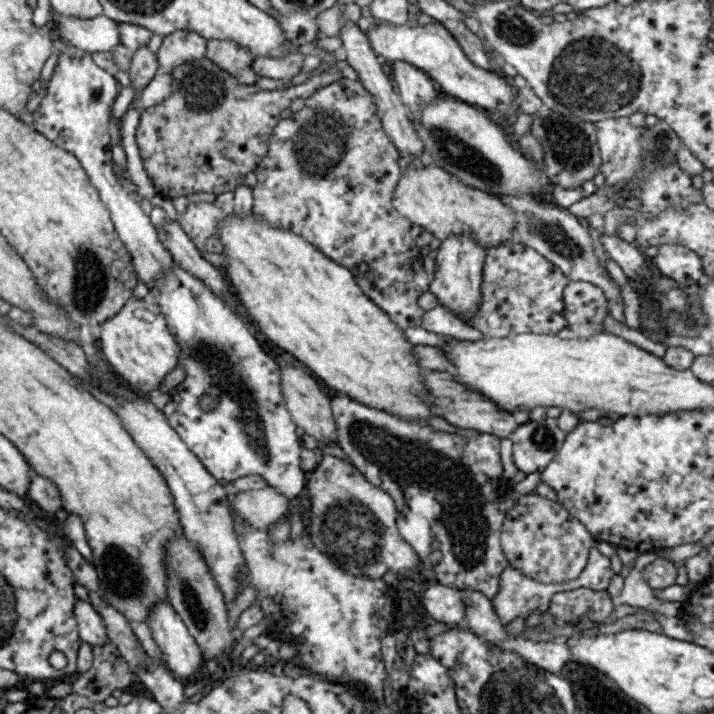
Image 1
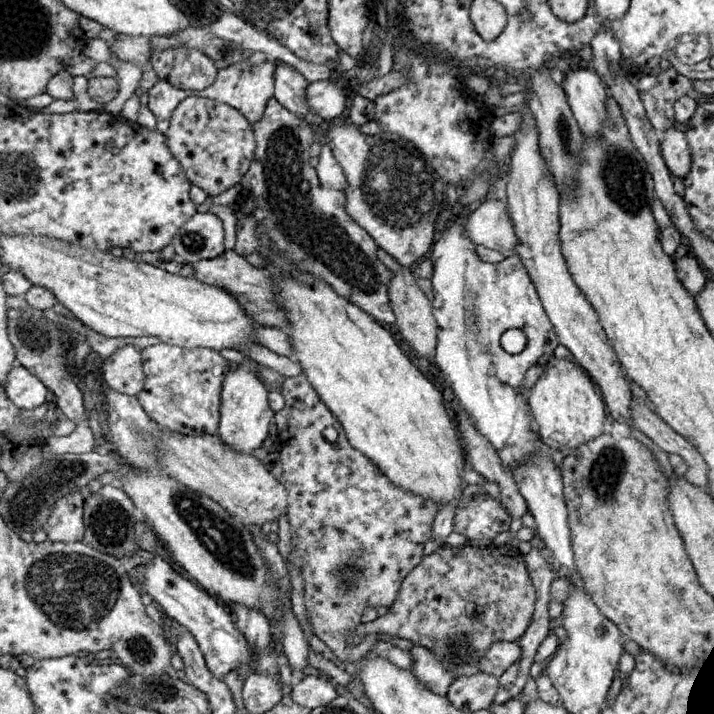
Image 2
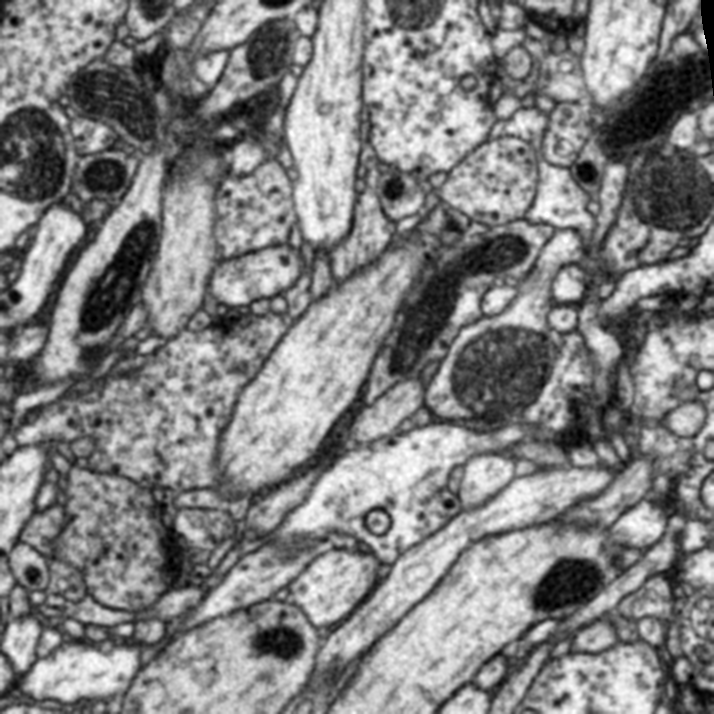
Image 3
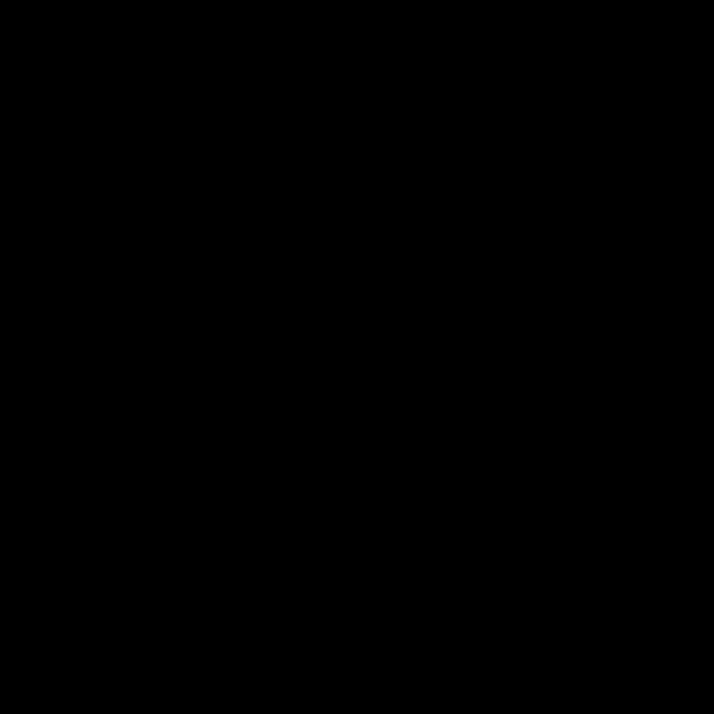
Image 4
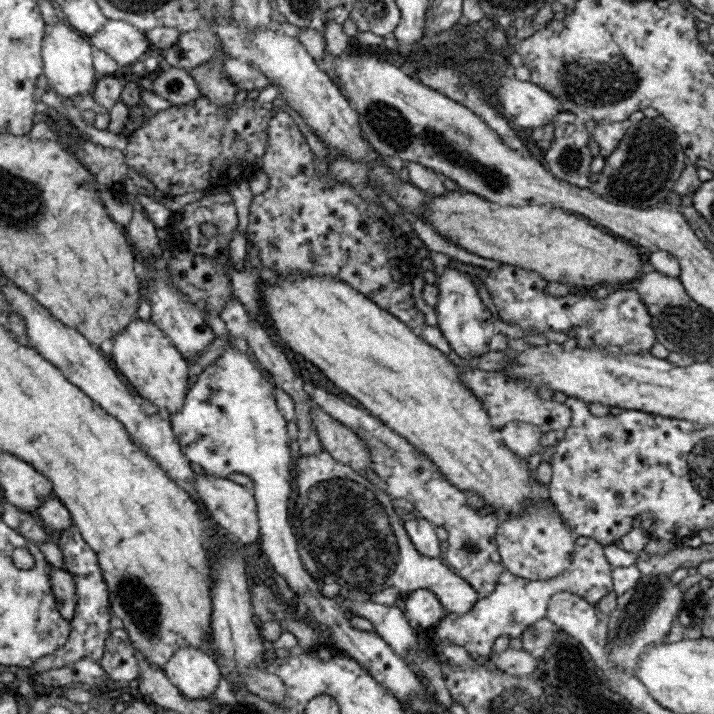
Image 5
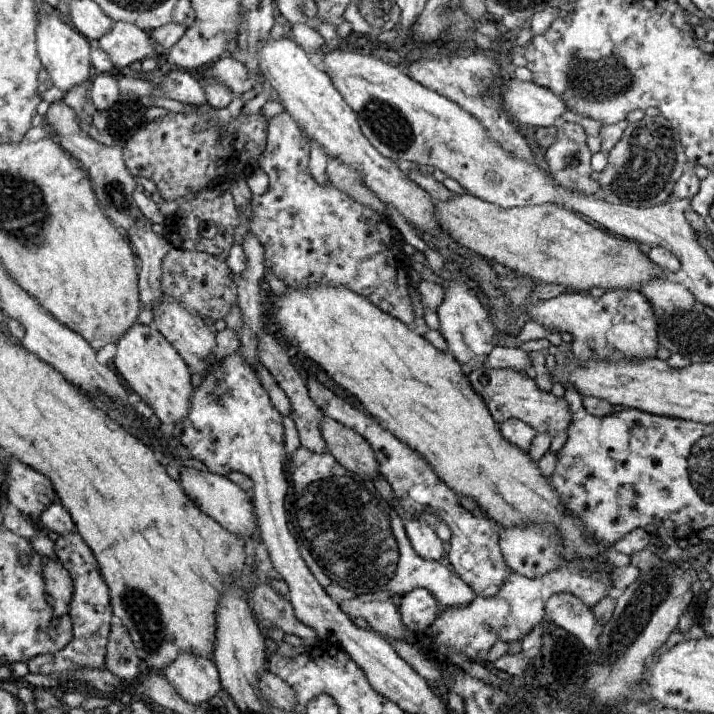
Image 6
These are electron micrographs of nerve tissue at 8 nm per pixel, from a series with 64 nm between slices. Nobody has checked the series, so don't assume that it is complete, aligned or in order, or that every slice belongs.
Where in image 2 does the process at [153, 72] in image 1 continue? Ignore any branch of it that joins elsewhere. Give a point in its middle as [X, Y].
[540, 566]

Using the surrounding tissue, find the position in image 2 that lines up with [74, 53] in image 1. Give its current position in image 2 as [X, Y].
[578, 709]

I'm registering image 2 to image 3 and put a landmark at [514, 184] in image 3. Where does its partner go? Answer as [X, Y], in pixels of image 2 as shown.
[221, 125]

